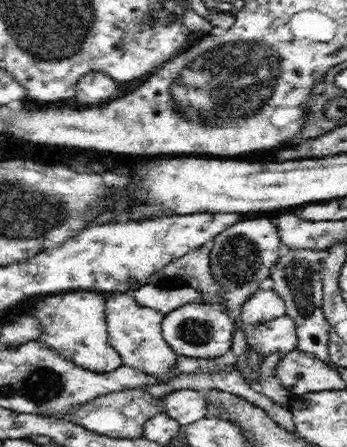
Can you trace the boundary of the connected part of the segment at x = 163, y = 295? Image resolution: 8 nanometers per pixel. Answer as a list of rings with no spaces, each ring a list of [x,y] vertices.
[[[151,284],[134,290],[133,300],[141,307],[161,313],[163,317],[192,303],[212,305],[211,301],[206,301],[205,296],[198,289],[192,287],[161,288]]]

